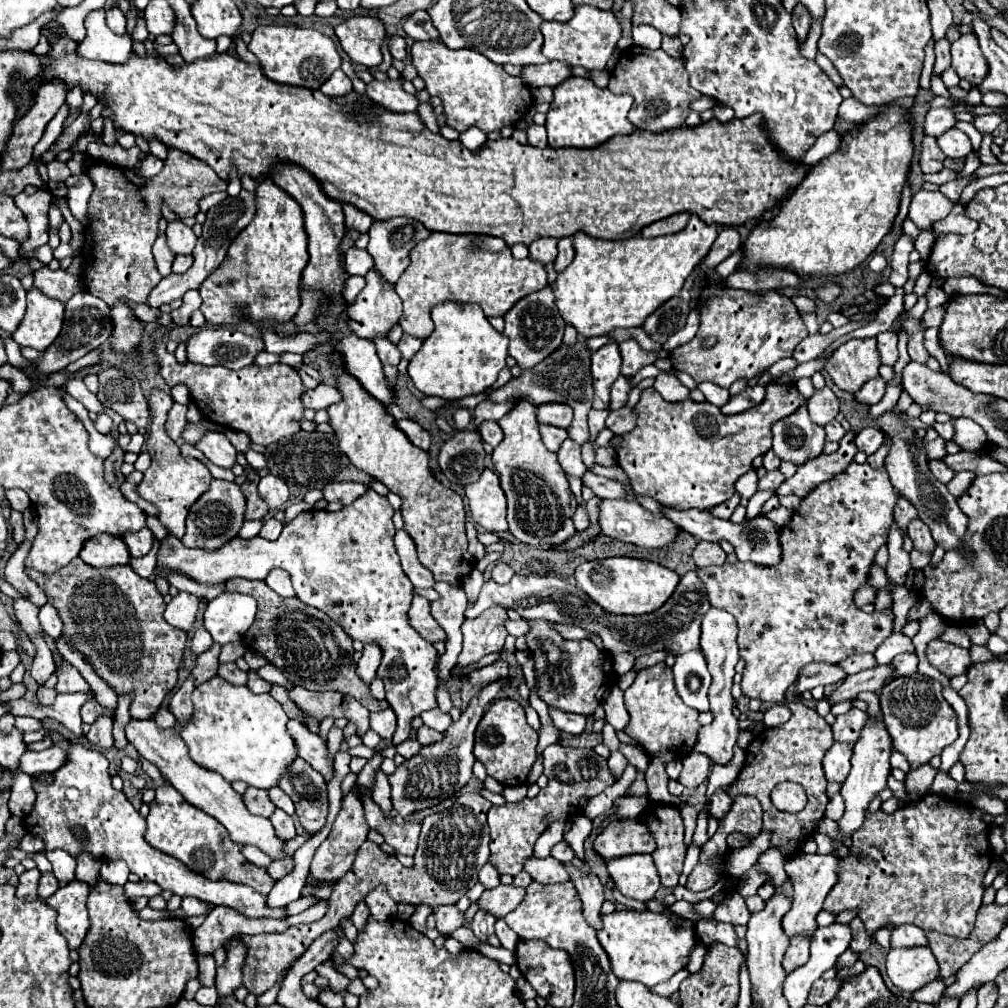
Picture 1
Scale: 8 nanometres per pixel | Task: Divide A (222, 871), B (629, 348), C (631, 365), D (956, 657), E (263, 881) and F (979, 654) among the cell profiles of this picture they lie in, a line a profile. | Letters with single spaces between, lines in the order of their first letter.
A E
B C
D
F

